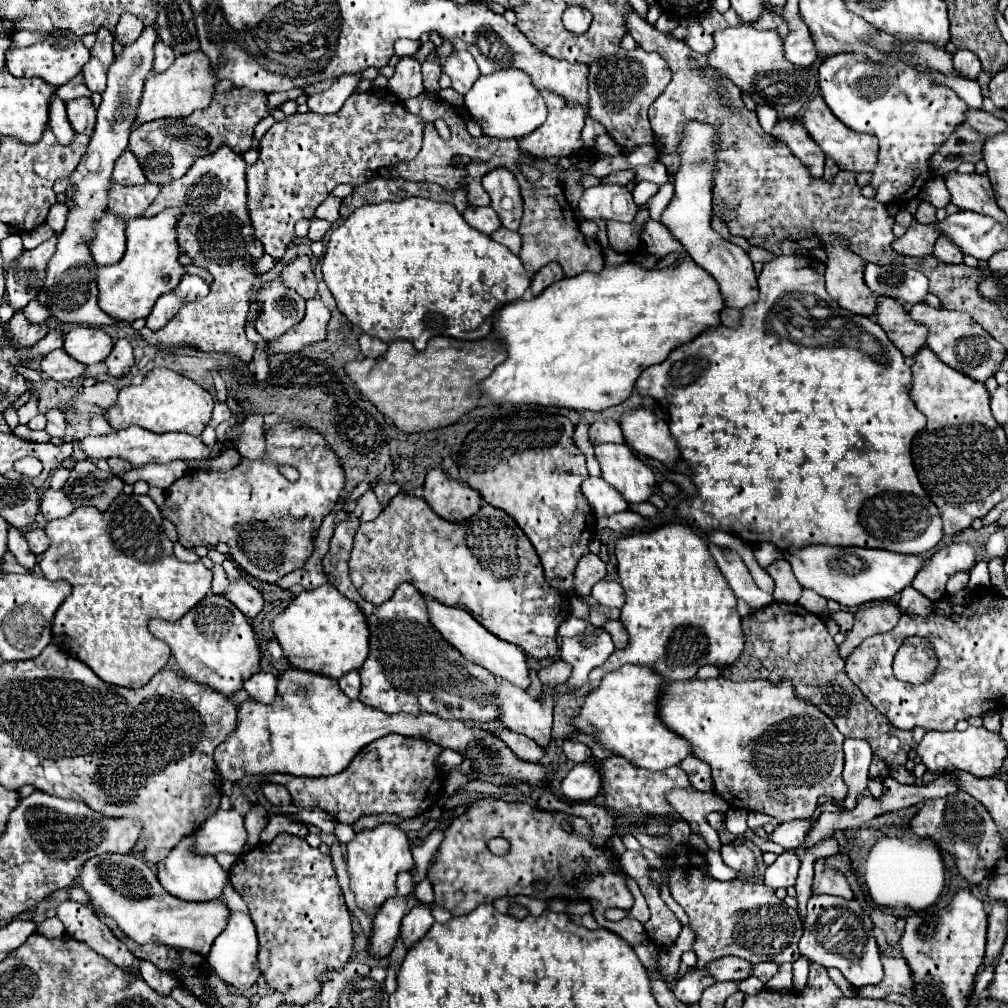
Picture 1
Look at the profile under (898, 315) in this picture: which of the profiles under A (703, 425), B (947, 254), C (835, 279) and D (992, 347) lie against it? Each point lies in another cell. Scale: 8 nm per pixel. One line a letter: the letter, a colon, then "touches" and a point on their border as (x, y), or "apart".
A: touches (889, 339)
B: apart
C: touches (874, 305)
D: touches (919, 323)

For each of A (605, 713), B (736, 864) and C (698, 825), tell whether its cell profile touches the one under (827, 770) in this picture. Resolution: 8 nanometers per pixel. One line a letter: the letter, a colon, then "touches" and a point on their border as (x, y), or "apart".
A: touches (665, 725)
B: apart
C: touches (722, 798)

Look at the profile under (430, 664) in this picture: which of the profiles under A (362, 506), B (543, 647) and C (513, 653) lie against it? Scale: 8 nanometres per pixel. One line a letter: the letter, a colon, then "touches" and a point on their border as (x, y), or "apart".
A: touches (357, 517)
B: touches (357, 589)
C: touches (452, 645)

